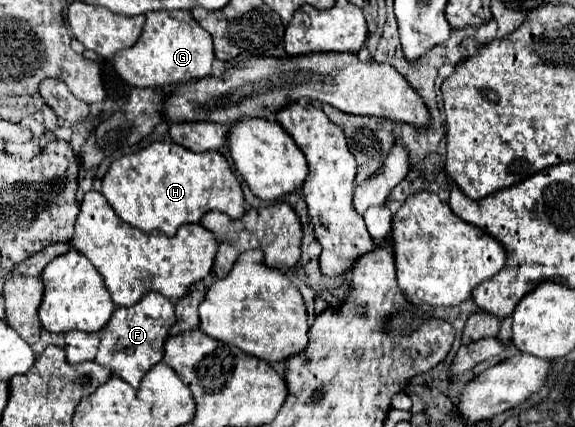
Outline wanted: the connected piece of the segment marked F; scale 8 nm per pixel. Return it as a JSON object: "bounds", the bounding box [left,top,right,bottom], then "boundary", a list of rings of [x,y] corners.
{"bounds":[66,291,174,387],"boundary":[[[150,291],[132,307],[118,307],[106,327],[102,331],[86,333],[86,331],[66,331],[66,361],[70,365],[82,361],[102,363],[112,369],[116,377],[122,377],[132,387],[138,387],[142,377],[150,367],[154,367],[164,357],[164,341],[168,337],[170,327],[174,325],[174,305],[170,299]]]}

